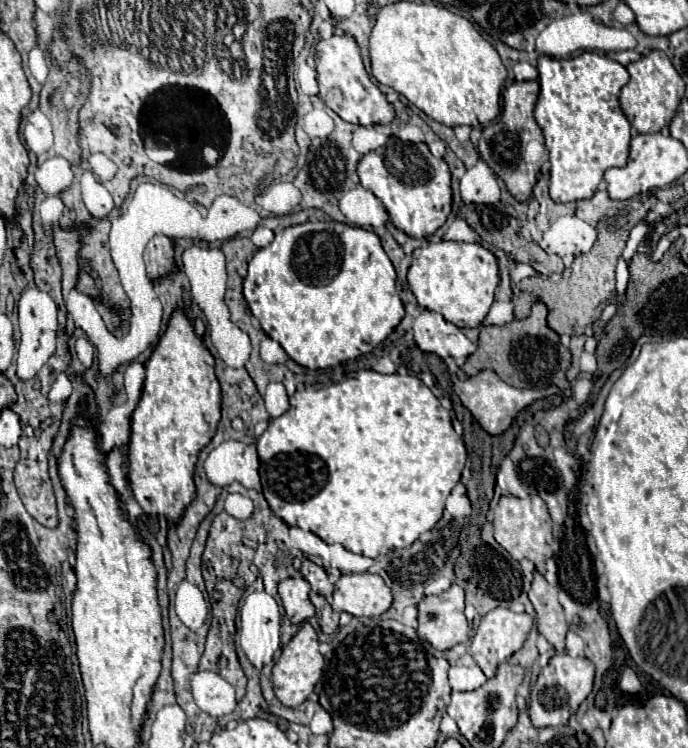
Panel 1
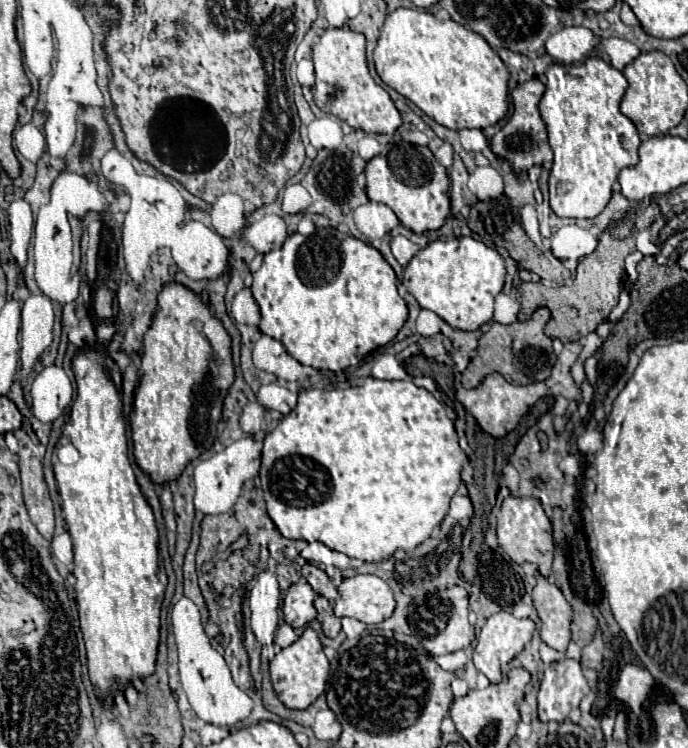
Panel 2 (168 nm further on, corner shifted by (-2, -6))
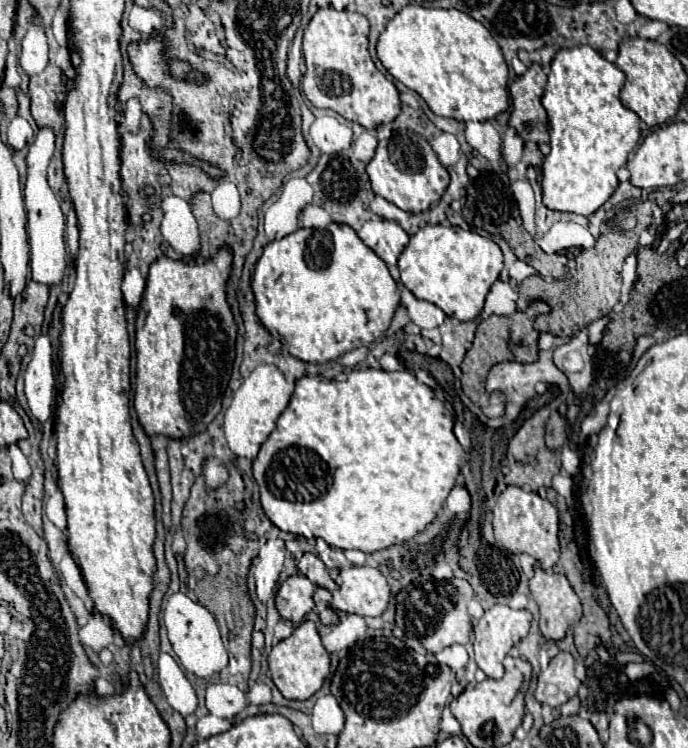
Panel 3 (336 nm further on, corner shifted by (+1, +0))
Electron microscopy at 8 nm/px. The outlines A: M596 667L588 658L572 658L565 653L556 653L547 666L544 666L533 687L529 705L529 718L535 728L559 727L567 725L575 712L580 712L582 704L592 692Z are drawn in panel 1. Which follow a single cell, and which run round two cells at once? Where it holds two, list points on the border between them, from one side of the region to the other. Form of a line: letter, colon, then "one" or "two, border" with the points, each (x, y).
A: one

